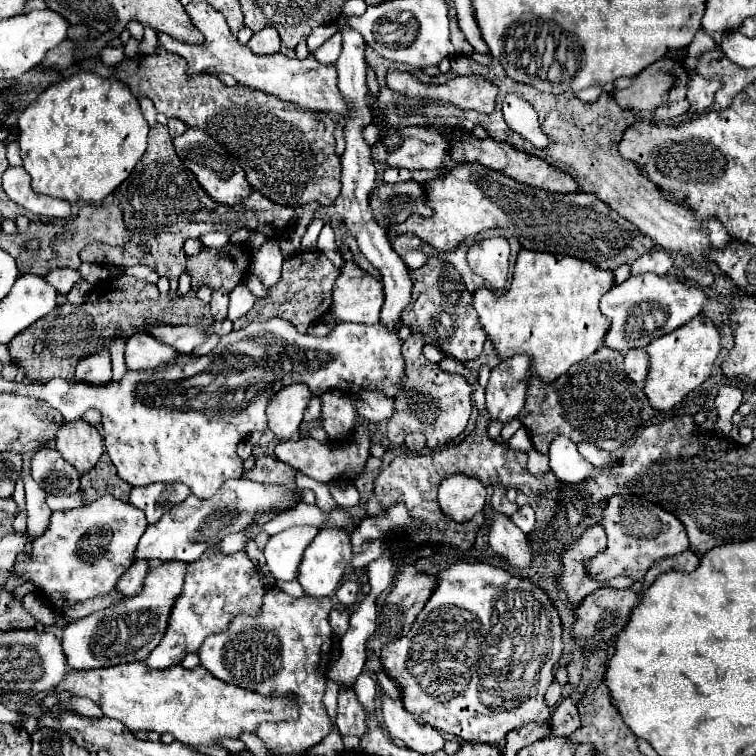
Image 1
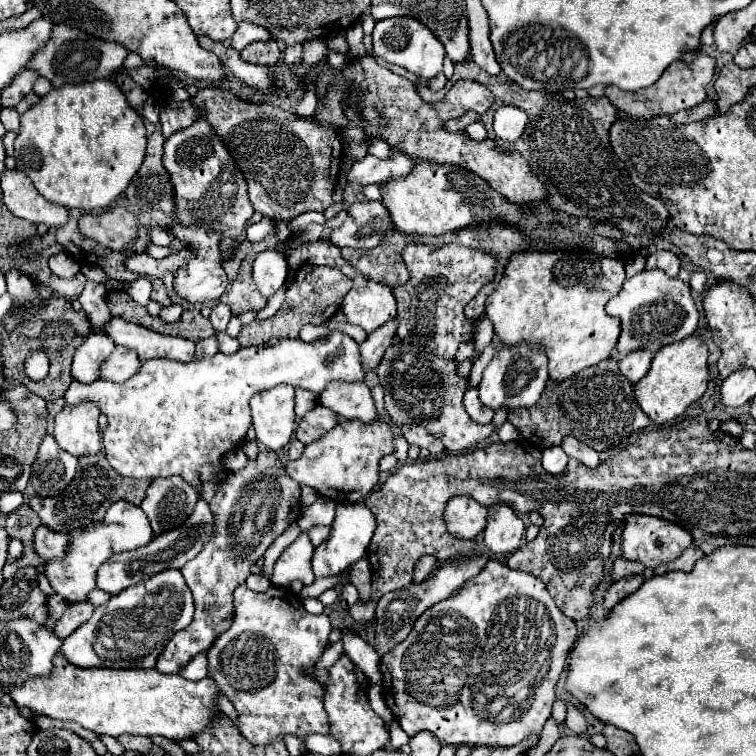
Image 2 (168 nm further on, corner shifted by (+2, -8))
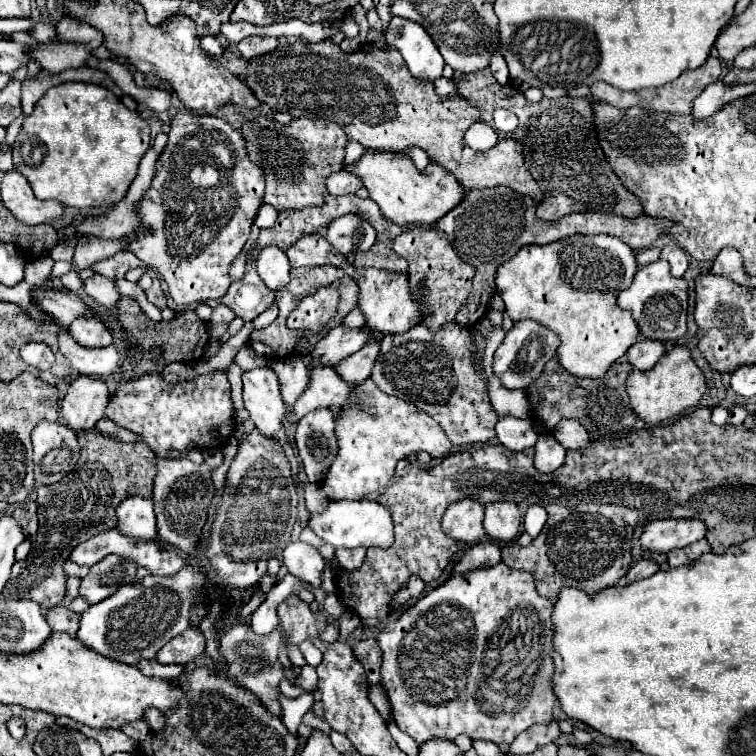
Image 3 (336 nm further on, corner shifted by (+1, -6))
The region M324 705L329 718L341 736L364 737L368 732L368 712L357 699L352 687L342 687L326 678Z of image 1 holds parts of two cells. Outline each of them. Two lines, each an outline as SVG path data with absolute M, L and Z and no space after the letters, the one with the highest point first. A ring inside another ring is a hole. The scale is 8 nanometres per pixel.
M327 676L325 693L324 693L324 705L327 714L329 714L331 722L334 722L335 714L337 712L339 689L340 685L337 685L335 681L332 681L330 676Z
M340 686L333 725L341 736L361 738L368 732L368 712L352 687Z

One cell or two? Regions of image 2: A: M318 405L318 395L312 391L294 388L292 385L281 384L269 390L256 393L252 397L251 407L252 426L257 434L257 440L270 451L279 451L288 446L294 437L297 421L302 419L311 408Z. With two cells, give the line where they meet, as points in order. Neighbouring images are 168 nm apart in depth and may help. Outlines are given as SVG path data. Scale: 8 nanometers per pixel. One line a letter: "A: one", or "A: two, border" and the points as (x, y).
A: two, border (295, 388), (294, 412), (297, 420)

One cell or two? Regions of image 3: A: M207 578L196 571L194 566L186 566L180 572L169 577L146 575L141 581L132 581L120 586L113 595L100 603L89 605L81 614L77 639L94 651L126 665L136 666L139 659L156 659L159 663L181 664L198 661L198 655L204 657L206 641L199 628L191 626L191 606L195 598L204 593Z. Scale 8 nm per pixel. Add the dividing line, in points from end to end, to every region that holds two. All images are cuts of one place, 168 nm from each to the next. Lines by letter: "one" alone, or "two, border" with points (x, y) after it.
A: two, border (190, 626), (167, 642), (155, 654), (155, 658)

